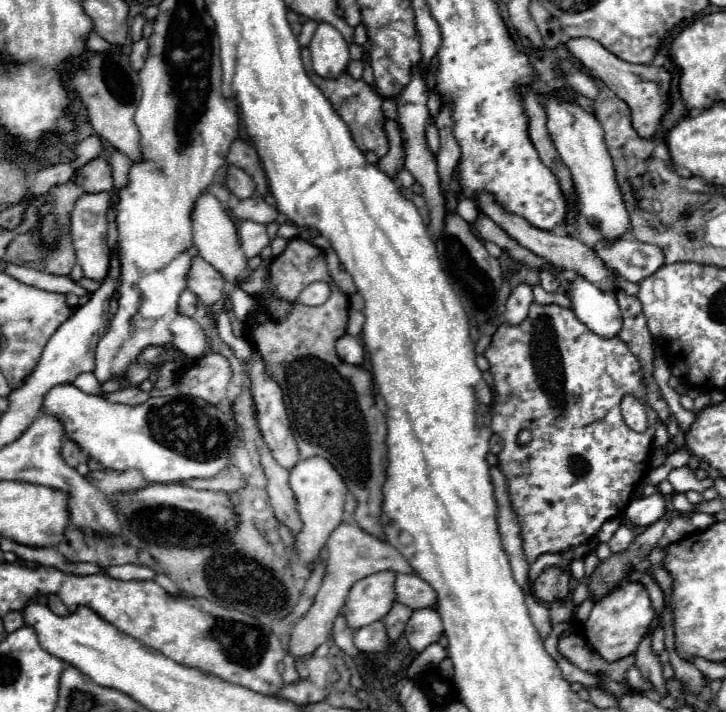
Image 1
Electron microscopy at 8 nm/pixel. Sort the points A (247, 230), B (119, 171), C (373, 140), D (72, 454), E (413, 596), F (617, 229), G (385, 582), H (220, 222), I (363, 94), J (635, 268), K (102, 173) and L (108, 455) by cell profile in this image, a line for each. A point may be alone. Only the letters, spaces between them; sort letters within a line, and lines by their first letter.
A
B
C I
D
E
F
G
H
J
K
L

